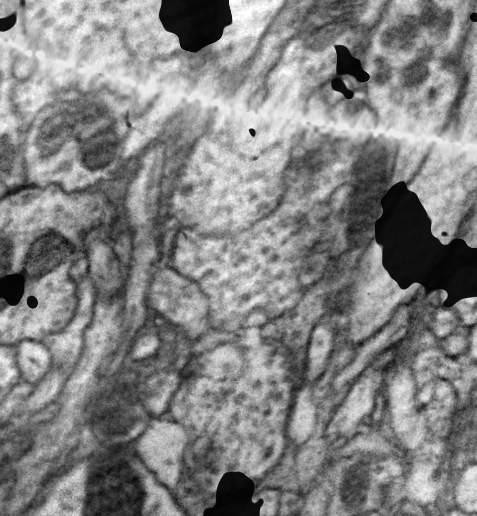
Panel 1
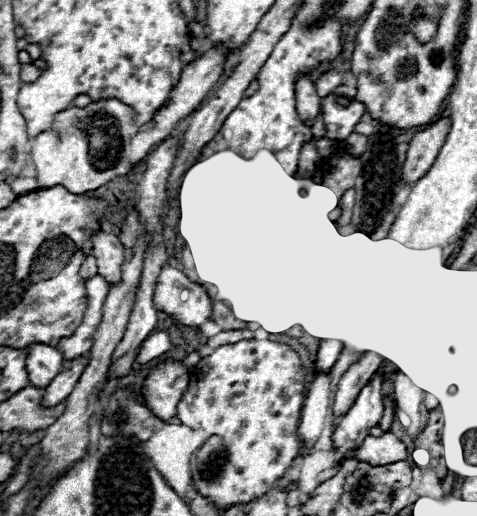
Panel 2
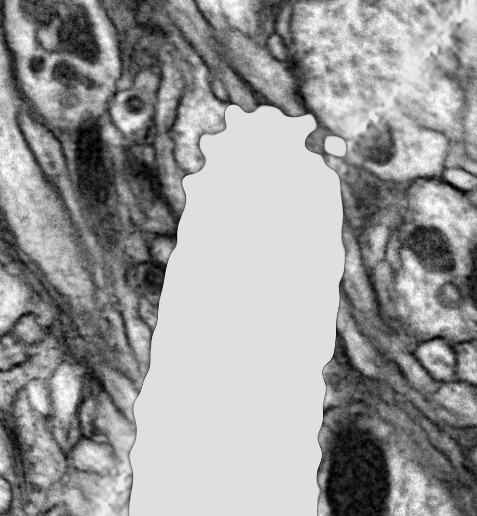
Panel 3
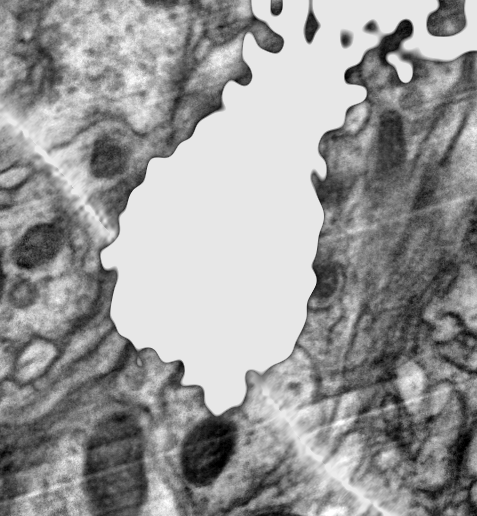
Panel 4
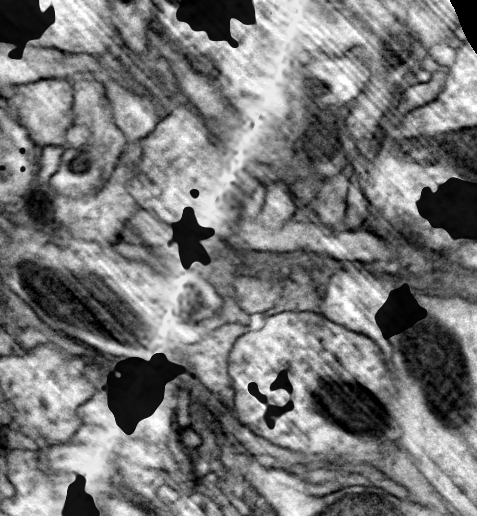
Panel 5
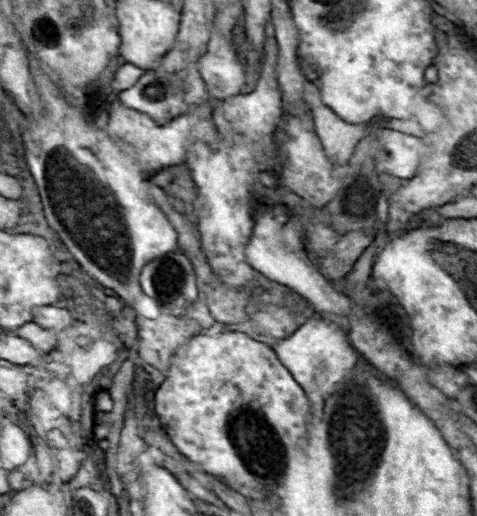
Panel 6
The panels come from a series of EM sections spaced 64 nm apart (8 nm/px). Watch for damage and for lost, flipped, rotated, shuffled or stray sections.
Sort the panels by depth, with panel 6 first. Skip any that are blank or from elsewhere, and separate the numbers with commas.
6, 5, 4, 3, 2, 1

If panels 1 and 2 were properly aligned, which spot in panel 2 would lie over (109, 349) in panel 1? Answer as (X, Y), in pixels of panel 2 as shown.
(118, 352)

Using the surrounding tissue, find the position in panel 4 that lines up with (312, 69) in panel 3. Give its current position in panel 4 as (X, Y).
(168, 70)

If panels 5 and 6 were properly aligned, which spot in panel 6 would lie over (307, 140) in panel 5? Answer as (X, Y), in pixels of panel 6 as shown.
(347, 193)

